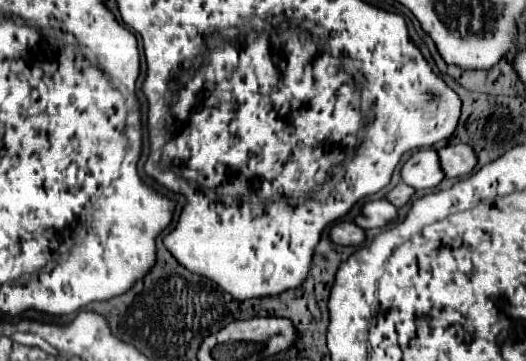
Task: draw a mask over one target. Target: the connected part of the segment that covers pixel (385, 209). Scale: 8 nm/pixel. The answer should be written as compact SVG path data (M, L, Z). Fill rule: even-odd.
M377 199L377 201L367 201L361 207L361 213L353 221L363 229L375 229L375 227L385 227L395 219L397 219L397 207L393 207L385 199Z

